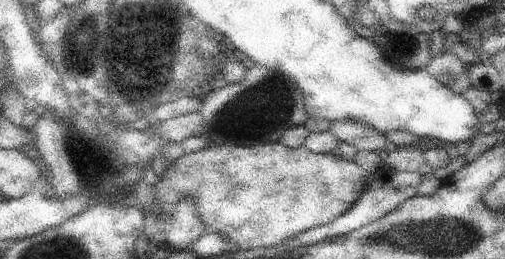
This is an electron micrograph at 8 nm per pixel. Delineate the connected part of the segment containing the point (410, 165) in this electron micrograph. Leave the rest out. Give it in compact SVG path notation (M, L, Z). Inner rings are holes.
M415 146L409 148L389 148L383 154L385 168L395 168L397 172L417 172L421 176L429 174L433 168L425 160L425 152L417 150Z

